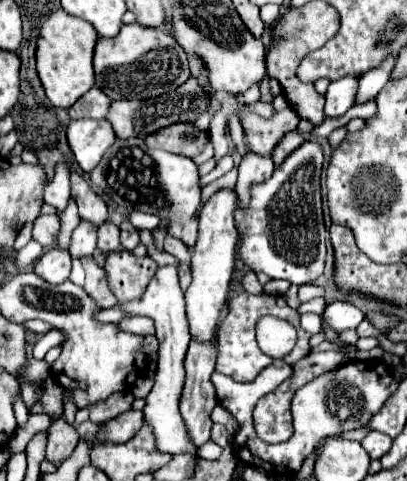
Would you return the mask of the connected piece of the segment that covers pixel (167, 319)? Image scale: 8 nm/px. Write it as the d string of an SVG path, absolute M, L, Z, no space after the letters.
M174 265L158 267L156 275L148 283L146 293L140 299L116 305L112 309L100 309L96 319L104 321L104 323L118 323L124 317L124 313L128 313L128 311L132 311L132 315L150 317L156 325L156 337L160 341L154 389L146 397L146 407L144 407L144 419L154 431L156 447L158 447L158 451L170 453L170 455L172 453L184 453L184 451L194 453L196 449L188 441L186 427L184 427L184 421L182 421L180 411L178 411L178 403L180 403L182 387L184 387L184 375L186 375L184 357L186 357L186 347L190 345L190 333L188 333L188 321L186 321L186 313L184 313L184 291L180 289L176 267Z

